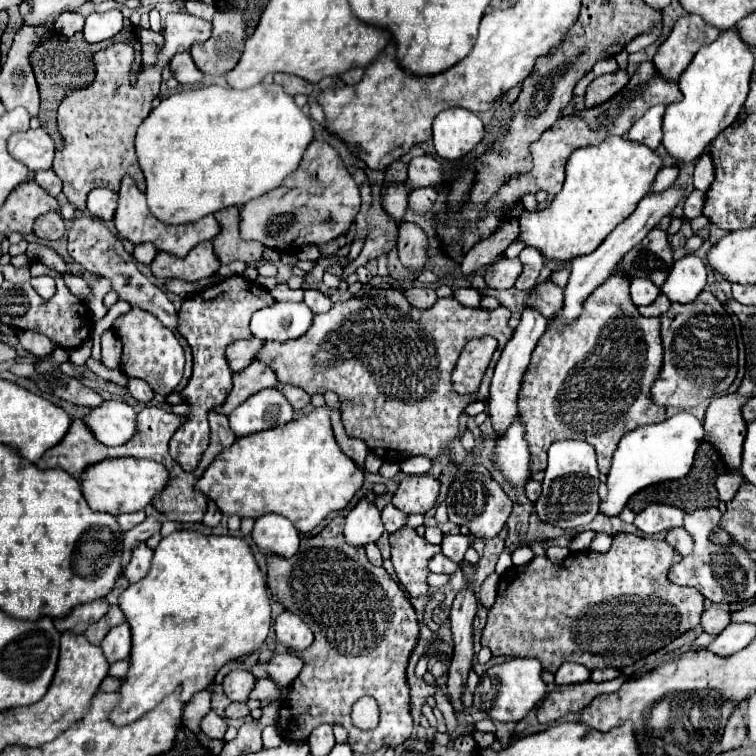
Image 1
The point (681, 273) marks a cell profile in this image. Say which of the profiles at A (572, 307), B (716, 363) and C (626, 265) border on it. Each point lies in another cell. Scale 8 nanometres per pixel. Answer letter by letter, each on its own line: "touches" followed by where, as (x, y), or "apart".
A: apart
B: touches (688, 301)
C: touches (667, 274)

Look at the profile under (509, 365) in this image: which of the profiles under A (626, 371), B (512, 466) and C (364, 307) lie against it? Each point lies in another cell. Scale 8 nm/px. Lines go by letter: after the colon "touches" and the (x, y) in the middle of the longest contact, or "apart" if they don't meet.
A: touches (527, 367)
B: touches (508, 427)
C: touches (490, 385)

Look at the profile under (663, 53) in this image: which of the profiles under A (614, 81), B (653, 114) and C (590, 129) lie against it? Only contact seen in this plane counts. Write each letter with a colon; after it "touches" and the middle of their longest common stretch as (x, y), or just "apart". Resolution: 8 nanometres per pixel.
A: apart
B: apart
C: touches (662, 75)

